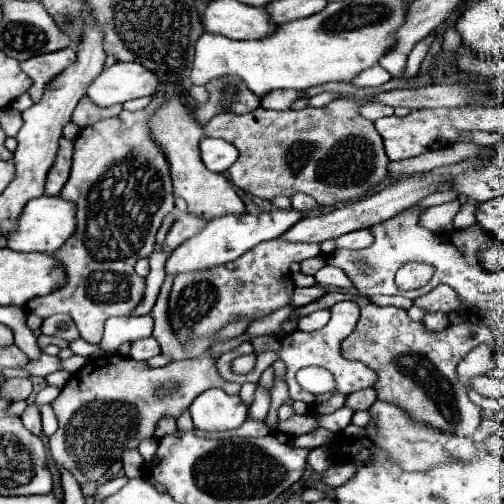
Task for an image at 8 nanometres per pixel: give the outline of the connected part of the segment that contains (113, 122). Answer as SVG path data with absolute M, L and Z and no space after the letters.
M153 99L147 109L129 113L123 111L117 117L101 119L91 127L81 129L79 137L75 139L73 149L73 165L71 175L65 187L61 189L61 197L65 201L73 201L77 207L77 229L75 233L51 253L65 269L65 283L59 285L55 291L43 297L33 297L25 307L27 311L47 319L55 313L67 313L73 317L81 337L89 343L101 343L103 339L103 325L107 317L113 315L129 315L137 301L141 301L141 293L145 289L145 279L139 277L133 267L137 259L149 257L155 249L155 235L161 227L165 215L169 215L175 207L173 203L173 189L169 177L169 165L165 165L165 157L161 157L161 149L153 143L147 127L149 115L161 105L161 99Z

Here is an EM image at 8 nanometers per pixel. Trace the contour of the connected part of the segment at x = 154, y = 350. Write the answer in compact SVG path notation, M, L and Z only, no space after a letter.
M145 337L145 339L137 339L131 343L131 351L129 351L129 357L131 359L139 359L139 361L147 361L155 355L161 353L161 347L159 343L155 341L155 337Z

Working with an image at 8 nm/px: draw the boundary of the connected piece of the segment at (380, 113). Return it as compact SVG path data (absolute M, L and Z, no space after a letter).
M369 103L369 105L363 105L361 107L361 115L369 121L377 121L381 117L387 117L387 115L393 115L393 107L387 107L387 105L379 105L379 103Z

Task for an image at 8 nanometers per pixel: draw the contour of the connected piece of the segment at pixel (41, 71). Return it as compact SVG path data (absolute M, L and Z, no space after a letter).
M71 47L55 51L55 53L47 53L47 55L37 55L37 57L23 61L21 69L33 79L33 85L27 91L31 99L39 101L45 83L51 81L57 73L61 73L61 69L69 67L73 61L75 61L75 51Z

